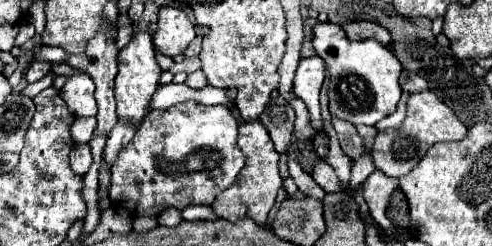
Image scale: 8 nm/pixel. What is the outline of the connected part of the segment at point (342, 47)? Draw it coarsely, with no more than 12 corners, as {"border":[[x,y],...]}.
{"border":[[312,27],[328,109],[352,125],[396,111],[402,65],[374,39]]}

